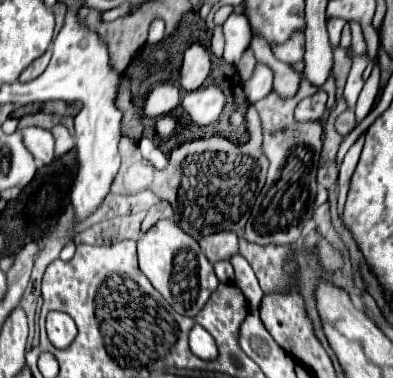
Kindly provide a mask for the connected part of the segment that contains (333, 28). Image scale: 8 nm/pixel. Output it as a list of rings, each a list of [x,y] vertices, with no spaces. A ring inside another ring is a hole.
[[[332,18],[327,20],[326,23],[330,43],[331,45],[334,45],[334,47],[338,47],[338,43],[340,43],[342,35],[342,30],[347,22],[344,19]]]

